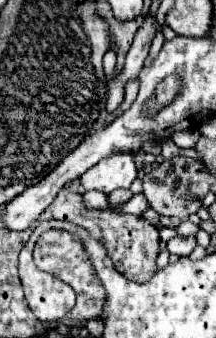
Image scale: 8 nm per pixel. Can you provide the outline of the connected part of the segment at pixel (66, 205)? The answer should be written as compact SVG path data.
M62 188L58 192L58 196L54 198L54 202L42 212L42 216L38 218L38 222L44 220L68 220L74 222L78 226L84 226L86 230L90 230L90 234L94 234L94 238L102 240L106 250L110 252L110 258L114 260L114 268L124 274L126 278L134 280L134 282L146 282L156 274L156 258L158 258L158 228L152 226L148 220L144 220L142 216L130 216L130 214L122 214L116 212L112 208L104 208L104 210L96 210L96 208L86 208L84 198L72 190L72 188Z

